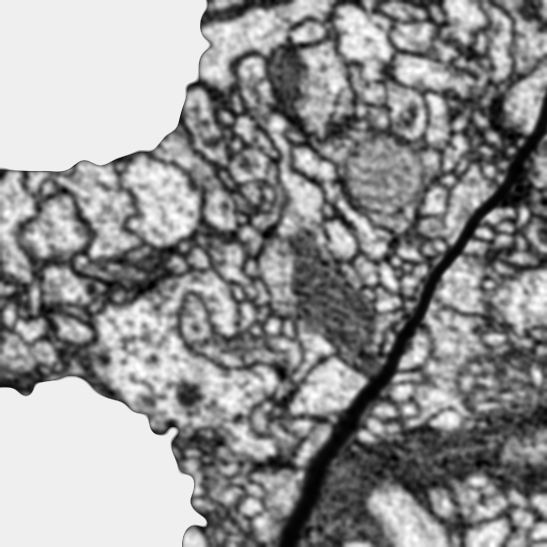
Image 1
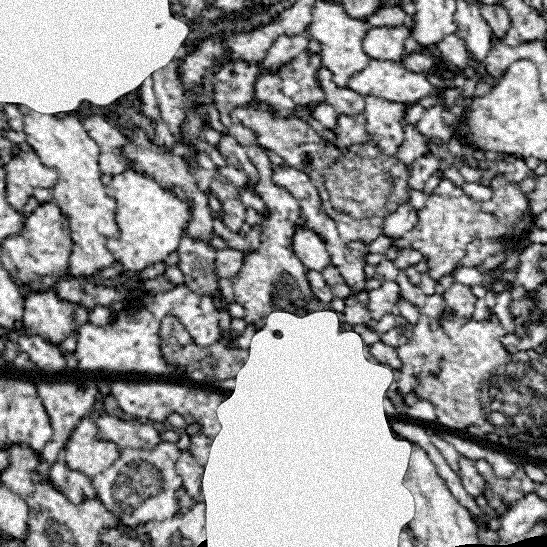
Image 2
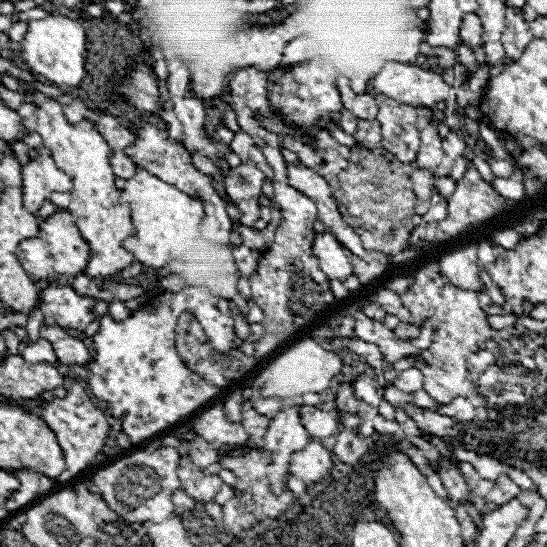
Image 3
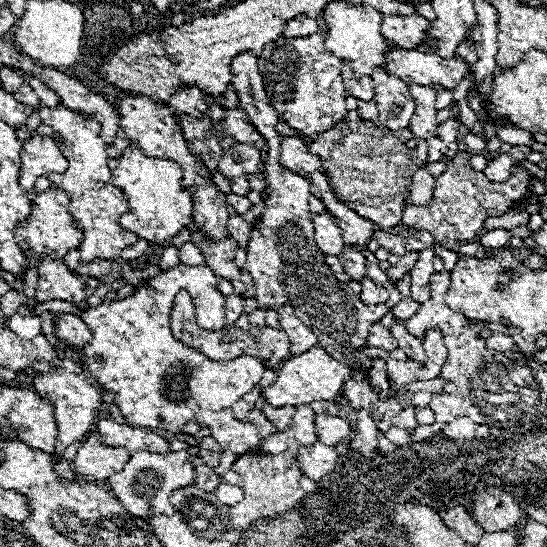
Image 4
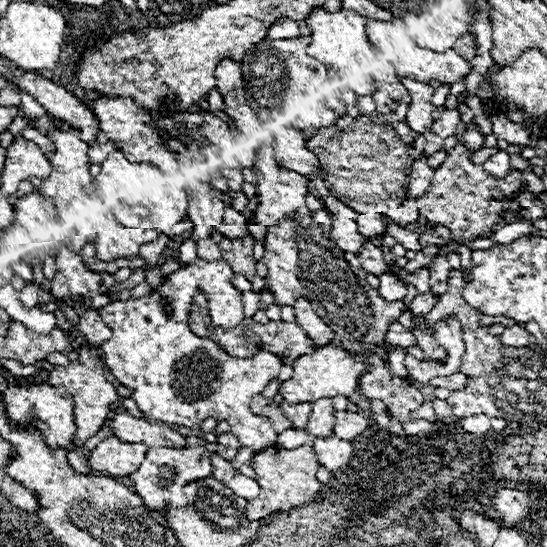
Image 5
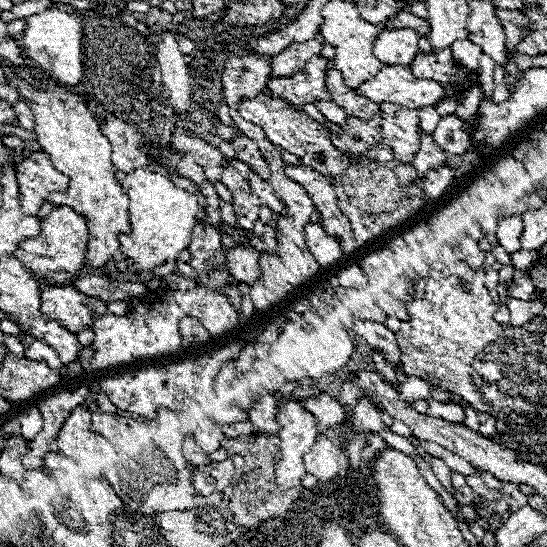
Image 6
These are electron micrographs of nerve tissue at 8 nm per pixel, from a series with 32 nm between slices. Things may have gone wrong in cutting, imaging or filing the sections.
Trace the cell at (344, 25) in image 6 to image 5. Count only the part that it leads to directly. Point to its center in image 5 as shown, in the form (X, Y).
(340, 41)

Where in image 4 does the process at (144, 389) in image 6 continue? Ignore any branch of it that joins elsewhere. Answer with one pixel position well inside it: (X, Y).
(132, 336)

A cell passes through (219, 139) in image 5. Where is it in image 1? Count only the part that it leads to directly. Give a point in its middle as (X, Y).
(244, 128)

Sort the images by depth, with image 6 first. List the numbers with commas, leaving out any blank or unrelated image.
6, 2, 3, 1, 4, 5

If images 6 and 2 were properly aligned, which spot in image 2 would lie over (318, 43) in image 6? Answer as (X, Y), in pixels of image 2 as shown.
(306, 41)

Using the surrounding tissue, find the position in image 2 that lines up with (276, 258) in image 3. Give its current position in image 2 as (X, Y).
(258, 255)

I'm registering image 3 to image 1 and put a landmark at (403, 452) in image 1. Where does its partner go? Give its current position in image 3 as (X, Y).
(417, 438)

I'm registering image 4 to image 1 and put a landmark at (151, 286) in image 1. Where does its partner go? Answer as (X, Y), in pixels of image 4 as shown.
(143, 282)

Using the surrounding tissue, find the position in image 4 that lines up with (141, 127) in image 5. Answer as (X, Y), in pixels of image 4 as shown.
(158, 123)

